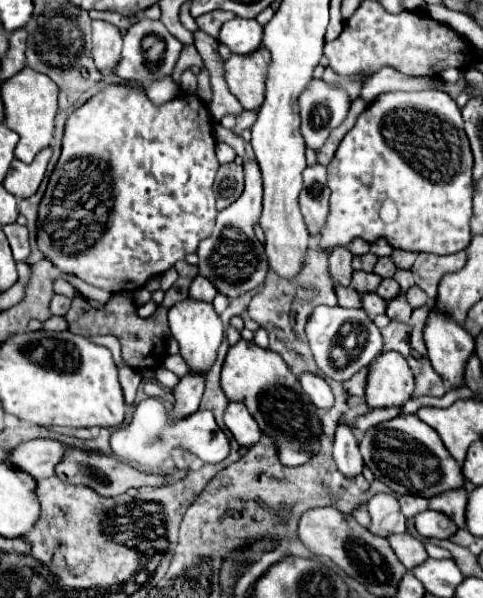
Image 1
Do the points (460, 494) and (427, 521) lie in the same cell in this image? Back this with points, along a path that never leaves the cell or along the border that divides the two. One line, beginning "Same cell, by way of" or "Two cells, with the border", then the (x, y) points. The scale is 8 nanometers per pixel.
Two cells, with the border (430, 508), (432, 510), (440, 511), (443, 512), (445, 515), (448, 515), (448, 518), (451, 518), (451, 521), (454, 521), (457, 524), (458, 528)

